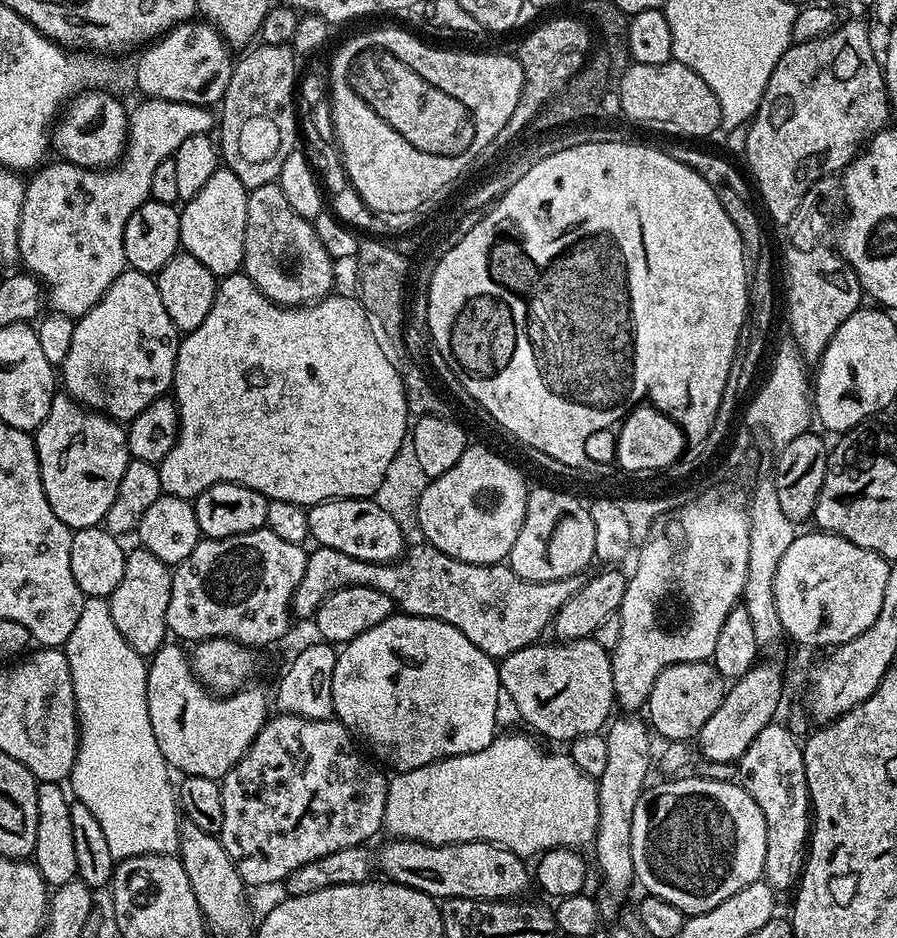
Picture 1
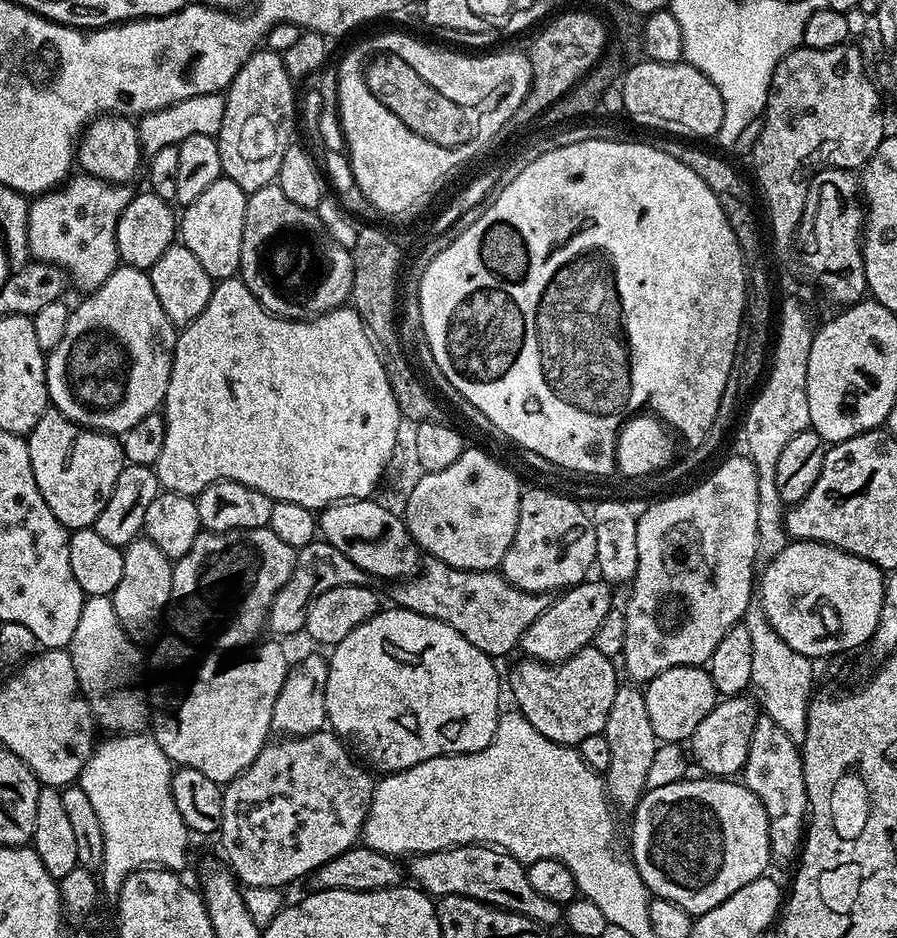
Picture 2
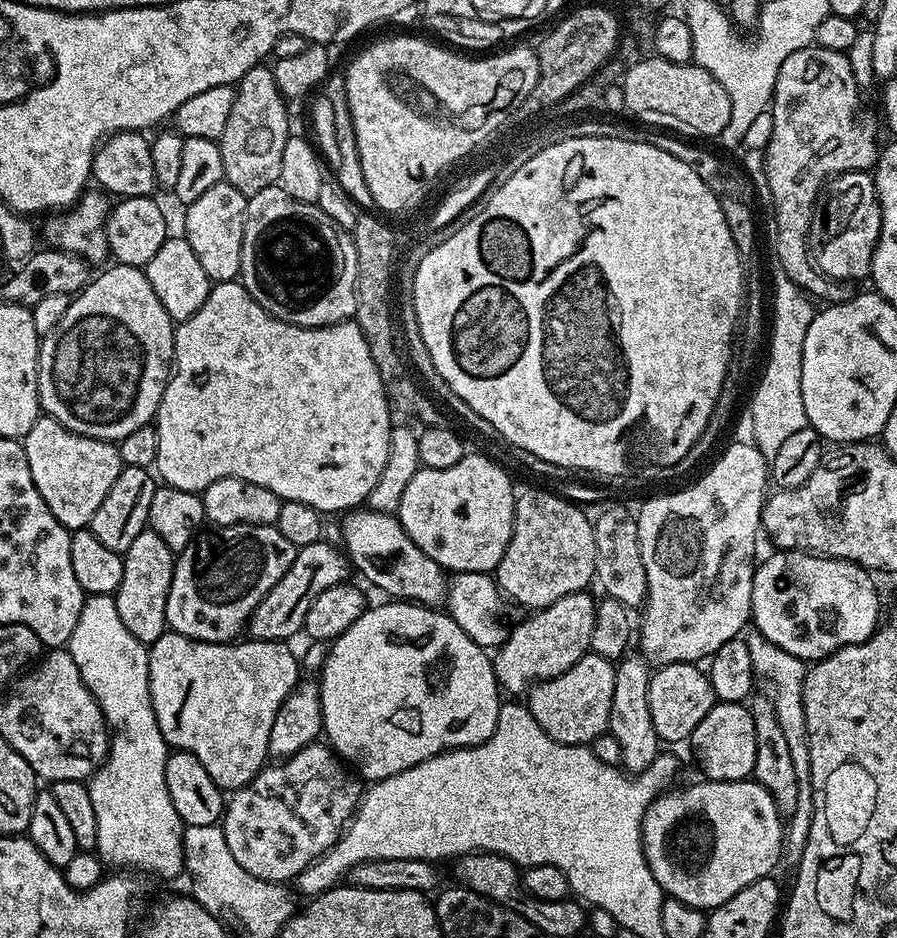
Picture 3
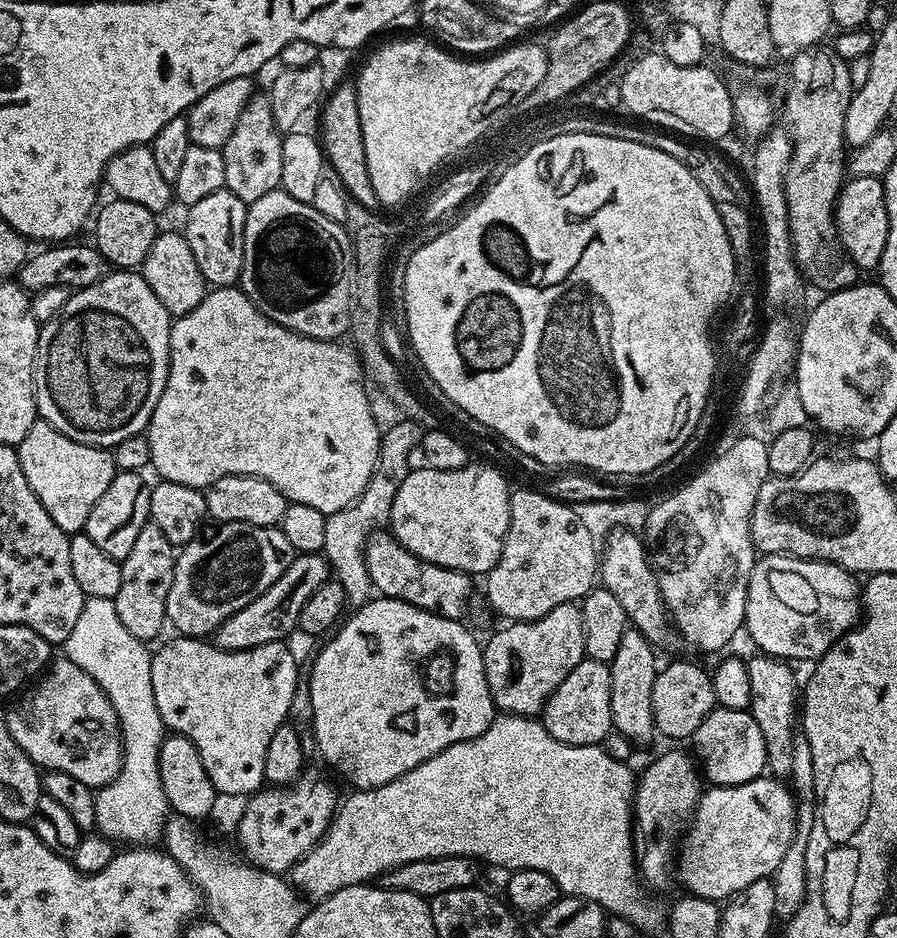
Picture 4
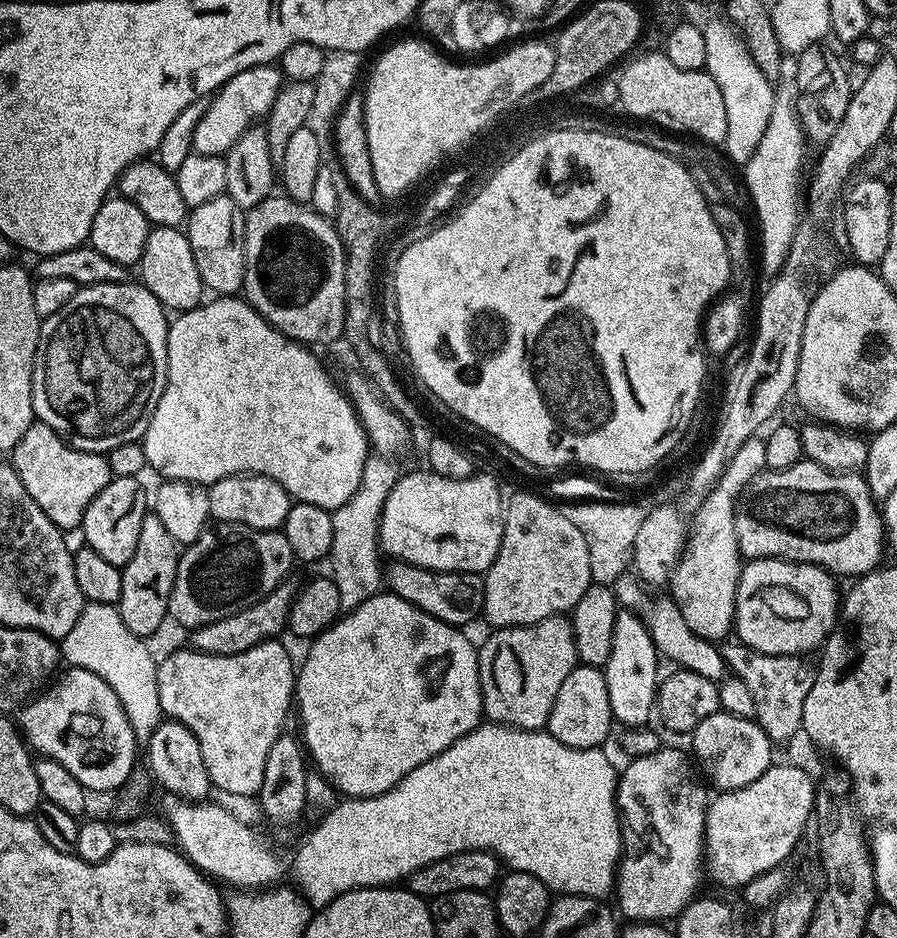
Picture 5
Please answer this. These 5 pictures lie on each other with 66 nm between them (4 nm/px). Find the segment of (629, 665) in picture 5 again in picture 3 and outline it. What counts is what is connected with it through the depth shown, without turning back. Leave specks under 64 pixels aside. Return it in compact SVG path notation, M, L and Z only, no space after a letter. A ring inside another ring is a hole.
M628 654L615 665L614 698L610 706L608 731L618 738L621 747L621 765L629 773L639 774L654 762L661 751L662 741L654 730L654 718L650 718L650 698L648 697L648 678L650 665L639 654Z

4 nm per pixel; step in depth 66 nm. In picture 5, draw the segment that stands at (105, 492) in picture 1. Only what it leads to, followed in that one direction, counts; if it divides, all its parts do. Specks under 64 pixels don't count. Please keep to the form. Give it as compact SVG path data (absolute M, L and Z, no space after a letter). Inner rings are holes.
M39 422L32 423L26 434L18 438L10 453L10 463L18 478L22 478L26 494L42 506L42 514L61 530L79 529L84 523L86 506L102 494L113 478L107 455L73 448L53 428Z

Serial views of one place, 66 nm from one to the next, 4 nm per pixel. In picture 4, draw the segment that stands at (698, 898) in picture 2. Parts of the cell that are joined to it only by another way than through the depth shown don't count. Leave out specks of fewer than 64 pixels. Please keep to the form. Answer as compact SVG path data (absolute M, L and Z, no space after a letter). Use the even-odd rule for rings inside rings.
M761 774L757 780L745 784L721 784L701 791L700 801L692 813L690 823L678 848L678 880L685 884L694 896L717 902L737 896L750 882L767 880L778 870L778 862L790 846L790 838L796 829L796 798L783 779Z

